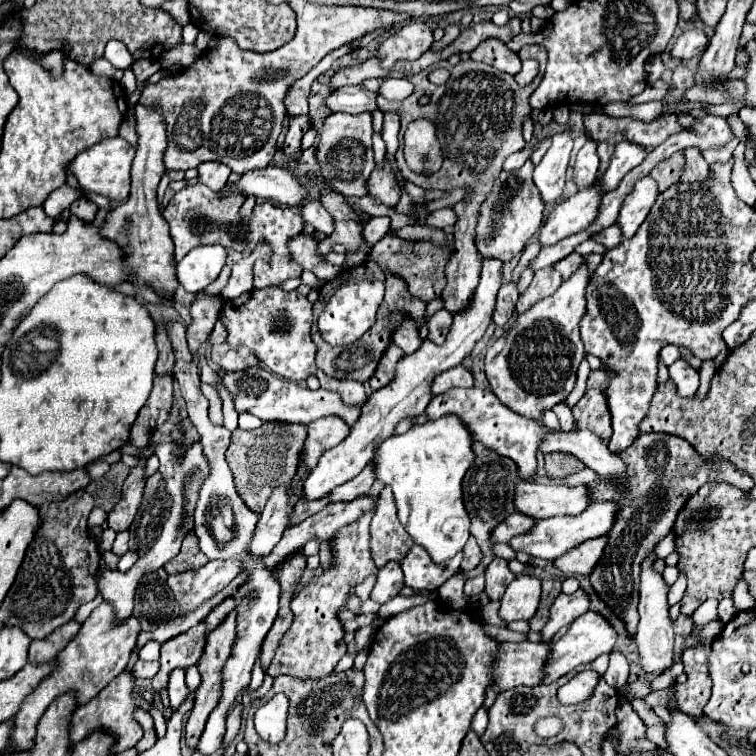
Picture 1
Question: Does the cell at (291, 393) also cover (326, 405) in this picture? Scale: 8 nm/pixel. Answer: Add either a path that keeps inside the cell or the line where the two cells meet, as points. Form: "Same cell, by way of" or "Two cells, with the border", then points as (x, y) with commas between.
Same cell, by way of (309, 400)

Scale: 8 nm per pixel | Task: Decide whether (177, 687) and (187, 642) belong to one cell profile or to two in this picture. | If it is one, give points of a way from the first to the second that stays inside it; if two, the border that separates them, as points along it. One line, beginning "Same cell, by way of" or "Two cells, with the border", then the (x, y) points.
Two cells, with the border (166, 688), (169, 681), (169, 674), (171, 673), (171, 670), (174, 670), (175, 668), (186, 669)

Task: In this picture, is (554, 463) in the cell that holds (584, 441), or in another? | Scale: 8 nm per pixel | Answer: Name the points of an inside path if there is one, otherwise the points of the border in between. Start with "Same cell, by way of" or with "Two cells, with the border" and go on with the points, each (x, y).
Two cells, with the border (545, 454), (553, 452), (571, 454), (571, 456), (575, 456), (575, 458), (578, 458), (586, 467)

